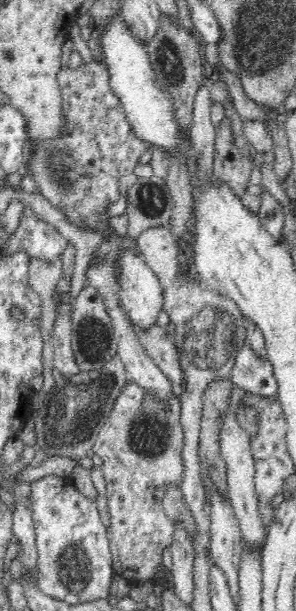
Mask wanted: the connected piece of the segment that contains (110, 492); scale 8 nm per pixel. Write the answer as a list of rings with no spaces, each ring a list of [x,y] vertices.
[[[131,381],[126,382],[120,396],[114,402],[109,420],[98,431],[93,451],[102,458],[101,471],[106,482],[107,507],[110,524],[106,532],[112,555],[112,572],[122,578],[155,583],[162,569],[162,550],[171,546],[174,523],[165,515],[162,506],[166,485],[178,485],[182,482],[184,465],[182,460],[183,432],[180,423],[180,399],[173,393],[168,402],[160,402],[153,394]]]

